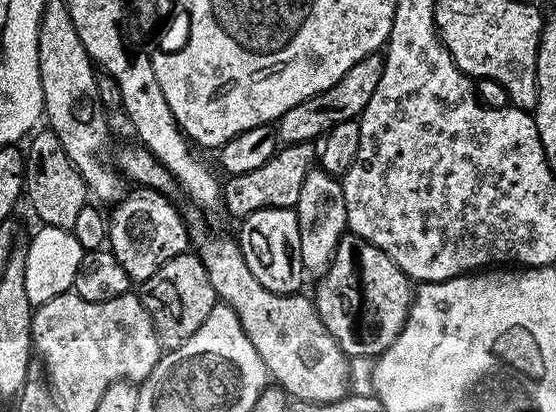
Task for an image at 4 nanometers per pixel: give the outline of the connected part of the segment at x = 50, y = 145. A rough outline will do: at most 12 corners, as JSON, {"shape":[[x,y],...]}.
{"shape":[[44,127],[27,138],[26,203],[71,230],[88,185]]}

